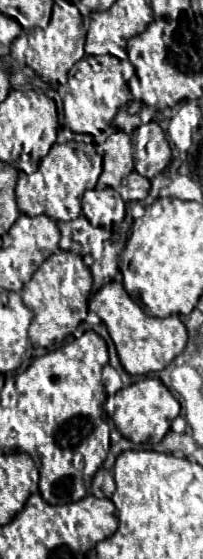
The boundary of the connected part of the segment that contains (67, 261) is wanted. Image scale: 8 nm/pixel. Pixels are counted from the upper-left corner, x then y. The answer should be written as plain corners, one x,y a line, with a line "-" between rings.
71,251
53,253
31,277
29,283
23,285
21,299
27,309
33,311
33,321
29,327
29,339
33,347
53,349
59,347
67,335
71,335
77,325
88,315
88,300
92,290
93,279
90,269
84,264
82,257

